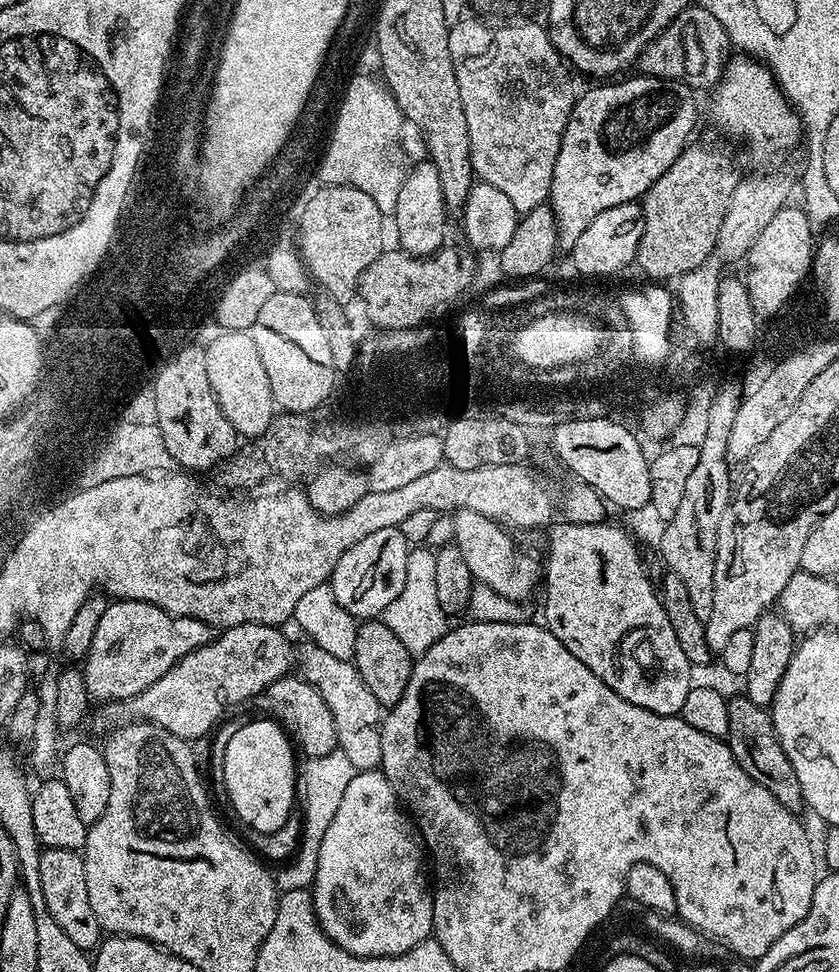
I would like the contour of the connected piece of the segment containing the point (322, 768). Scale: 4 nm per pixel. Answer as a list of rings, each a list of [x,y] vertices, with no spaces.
[[[339,750],[331,752],[330,754],[322,754],[321,756],[309,756],[303,761],[305,764],[301,763],[299,765],[297,774],[296,774],[296,799],[298,801],[298,808],[304,811],[304,816],[302,815],[302,835],[300,837],[300,842],[298,847],[295,849],[294,857],[296,856],[296,861],[293,862],[289,868],[284,868],[281,872],[277,871],[275,873],[276,877],[276,887],[281,893],[289,892],[290,890],[298,890],[299,888],[307,889],[312,883],[312,878],[316,873],[316,863],[318,862],[318,846],[322,840],[322,834],[326,832],[326,826],[330,826],[330,822],[334,820],[334,814],[338,814],[338,805],[342,802],[342,794],[346,794],[346,786],[350,786],[350,778],[354,778],[357,773],[357,768],[354,766],[354,762],[350,762],[350,758],[346,758],[346,754]]]

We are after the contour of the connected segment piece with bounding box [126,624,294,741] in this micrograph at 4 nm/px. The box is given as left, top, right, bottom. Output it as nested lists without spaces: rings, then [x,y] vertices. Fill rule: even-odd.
[[[239,624],[223,629],[208,643],[177,660],[158,682],[127,701],[126,708],[133,712],[133,717],[162,726],[184,740],[208,736],[221,723],[227,708],[251,696],[259,697],[270,682],[289,675],[294,648],[292,652],[280,631],[271,624]]]

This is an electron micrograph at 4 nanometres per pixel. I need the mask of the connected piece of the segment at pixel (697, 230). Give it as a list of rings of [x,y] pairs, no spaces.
[[[695,144],[684,149],[671,169],[640,200],[640,241],[634,264],[652,282],[671,281],[708,260],[716,245],[722,218],[726,218],[732,195],[742,179],[726,149],[716,144]]]

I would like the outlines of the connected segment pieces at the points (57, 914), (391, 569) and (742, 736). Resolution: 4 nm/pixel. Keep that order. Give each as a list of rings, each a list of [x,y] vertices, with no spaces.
[[[44,848],[38,858],[38,882],[46,900],[46,910],[51,918],[58,922],[63,933],[74,944],[85,950],[92,950],[101,943],[102,929],[98,918],[94,918],[94,909],[90,907],[90,898],[86,894],[86,866],[79,851],[71,852],[65,848]]]
[[[387,528],[386,530],[377,530],[374,534],[366,534],[362,542],[354,542],[342,558],[334,566],[330,583],[334,590],[334,598],[342,605],[342,610],[346,610],[351,616],[356,617],[357,621],[371,620],[373,618],[383,617],[386,606],[398,598],[399,591],[406,584],[406,558],[410,551],[408,540],[399,528]]]
[[[747,694],[739,695],[728,700],[730,726],[726,743],[729,750],[734,754],[738,766],[742,766],[742,770],[746,770],[746,774],[750,774],[750,778],[754,778],[758,786],[766,786],[766,790],[770,790],[770,794],[774,794],[774,798],[778,798],[778,802],[786,806],[786,810],[799,813],[805,807],[802,782],[798,782],[798,774],[794,774],[794,766],[790,766],[786,750],[782,750],[778,742],[771,715],[750,702]]]

